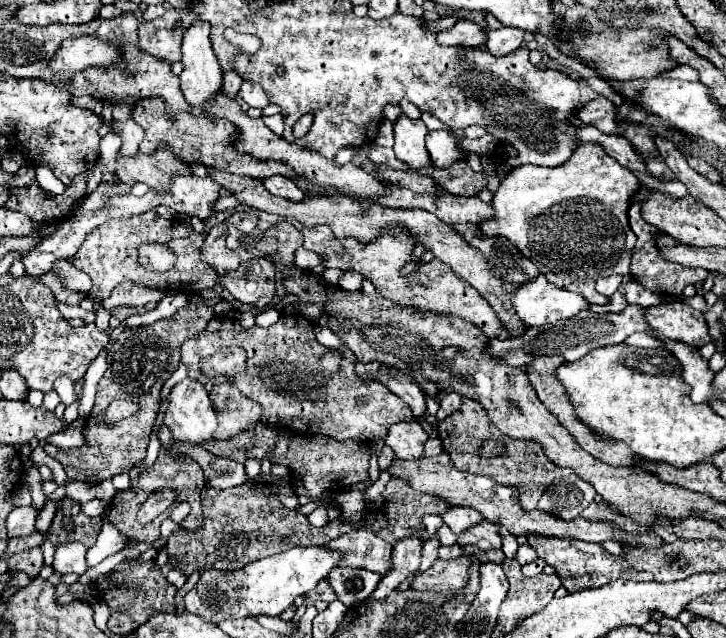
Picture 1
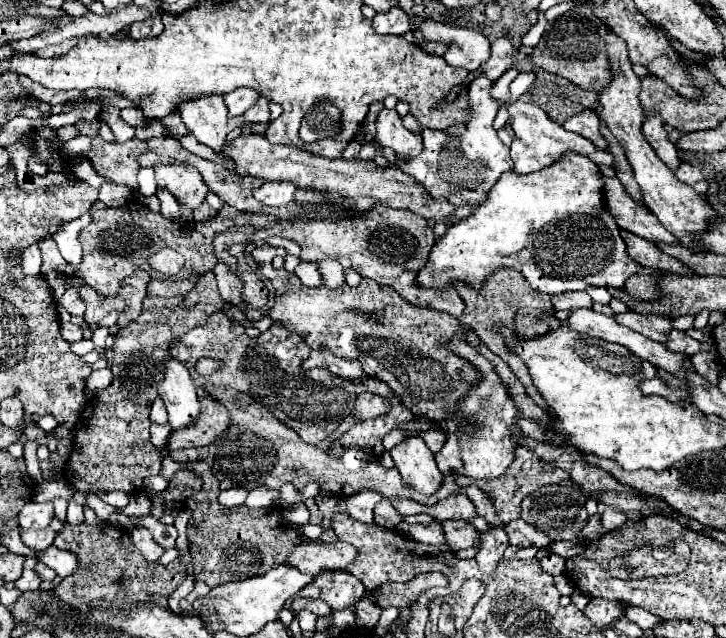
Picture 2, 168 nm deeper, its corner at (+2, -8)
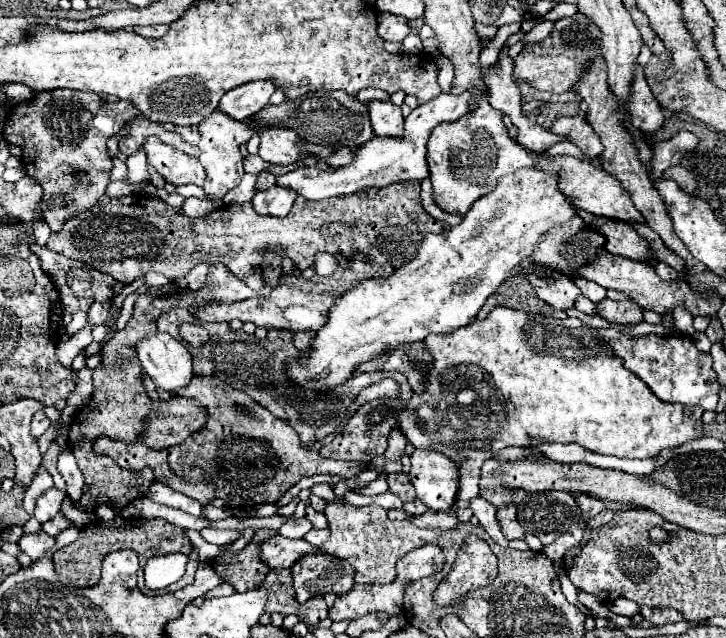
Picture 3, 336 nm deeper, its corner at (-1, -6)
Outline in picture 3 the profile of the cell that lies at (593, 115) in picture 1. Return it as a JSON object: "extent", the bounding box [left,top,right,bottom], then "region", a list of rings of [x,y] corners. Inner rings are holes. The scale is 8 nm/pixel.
{"extent":[550,116,604,156],"region":[[[582,116],[572,118],[558,118],[554,126],[550,128],[552,134],[566,136],[572,144],[576,144],[586,156],[598,156],[600,150],[604,150],[600,138],[594,134],[594,130],[588,126],[588,122]]]}

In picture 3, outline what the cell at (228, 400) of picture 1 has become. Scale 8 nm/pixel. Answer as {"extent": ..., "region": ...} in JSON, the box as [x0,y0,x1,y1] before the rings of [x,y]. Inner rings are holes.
{"extent":[144,396,206,450],"region":[[[172,396],[158,410],[150,410],[144,420],[144,444],[156,450],[182,444],[206,422],[206,410],[188,398]]]}

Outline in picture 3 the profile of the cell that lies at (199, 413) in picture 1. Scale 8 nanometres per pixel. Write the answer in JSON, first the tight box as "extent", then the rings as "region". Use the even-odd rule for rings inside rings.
{"extent":[136,332,192,392],"region":[[[158,332],[136,344],[136,356],[154,384],[166,392],[176,392],[192,380],[190,352],[170,334]]]}

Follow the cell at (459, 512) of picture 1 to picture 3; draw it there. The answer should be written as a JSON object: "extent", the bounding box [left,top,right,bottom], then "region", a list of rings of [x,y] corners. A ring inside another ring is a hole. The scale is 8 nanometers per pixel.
{"extent":[368,306,702,510],"region":[[[496,306],[484,320],[474,320],[454,334],[430,334],[424,340],[424,346],[434,358],[424,366],[424,392],[412,394],[402,412],[400,408],[382,404],[370,410],[368,418],[370,424],[376,426],[384,422],[384,418],[394,416],[396,428],[414,448],[442,452],[452,458],[456,466],[460,466],[460,494],[452,510],[466,508],[468,502],[480,494],[478,482],[482,462],[506,446],[574,442],[596,454],[610,454],[618,458],[652,458],[664,448],[676,448],[702,436],[700,408],[660,402],[648,386],[636,378],[636,374],[626,370],[624,364],[612,356],[610,346],[604,344],[598,330],[582,324],[578,318],[554,320],[552,316]],[[458,384],[464,384],[464,396],[458,396]]]}

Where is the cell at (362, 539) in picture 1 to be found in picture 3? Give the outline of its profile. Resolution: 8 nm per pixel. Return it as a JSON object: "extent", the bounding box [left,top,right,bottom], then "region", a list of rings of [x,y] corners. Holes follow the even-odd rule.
{"extent":[258,534,322,568],"region":[[[280,534],[264,540],[258,548],[260,548],[258,558],[268,568],[290,568],[304,554],[322,552],[322,548],[316,548],[316,546],[308,544],[306,540],[290,540]]]}

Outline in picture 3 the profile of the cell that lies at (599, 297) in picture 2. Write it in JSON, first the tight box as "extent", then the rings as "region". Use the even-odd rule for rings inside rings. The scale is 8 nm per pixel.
{"extent":[572,278,606,304],"region":[[[574,278],[572,282],[580,288],[580,292],[582,292],[588,300],[592,300],[592,302],[596,302],[596,304],[606,298],[606,290],[604,290],[602,286],[598,286],[596,282],[590,282],[590,280],[584,280],[584,278]]]}

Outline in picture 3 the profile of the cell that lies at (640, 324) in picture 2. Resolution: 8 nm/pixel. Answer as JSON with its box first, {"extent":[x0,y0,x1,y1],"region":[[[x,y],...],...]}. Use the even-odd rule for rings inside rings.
{"extent":[596,298,642,324],"region":[[[604,298],[604,302],[596,304],[596,314],[608,322],[616,324],[638,324],[642,322],[642,308],[636,302],[614,302],[610,298]]]}

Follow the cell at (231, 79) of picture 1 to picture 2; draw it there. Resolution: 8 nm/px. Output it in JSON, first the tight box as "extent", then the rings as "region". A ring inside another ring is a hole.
{"extent":[223,90,259,116],"region":[[[249,90],[249,92],[229,92],[223,98],[225,98],[225,104],[229,108],[229,116],[241,116],[251,104],[257,102],[259,94],[255,90]]]}

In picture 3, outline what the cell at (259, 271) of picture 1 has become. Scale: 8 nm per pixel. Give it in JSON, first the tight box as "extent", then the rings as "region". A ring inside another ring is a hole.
{"extent":[46,180,448,291],"region":[[[412,180],[320,202],[298,198],[286,218],[260,216],[250,202],[224,206],[204,218],[190,218],[180,214],[178,208],[144,194],[120,198],[102,196],[90,210],[70,216],[60,232],[52,232],[46,246],[68,258],[88,262],[122,284],[130,284],[150,270],[164,274],[168,280],[176,280],[200,262],[222,262],[248,287],[258,291],[264,283],[259,273],[264,250],[292,258],[298,270],[306,270],[310,262],[314,262],[316,252],[340,252],[346,258],[352,252],[362,252],[368,254],[376,266],[390,262],[398,268],[412,260],[426,234],[440,234],[448,228],[446,222],[432,218],[422,208],[420,182]]]}

